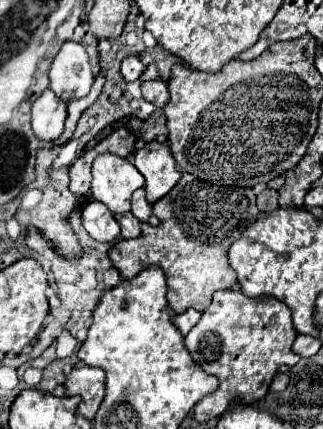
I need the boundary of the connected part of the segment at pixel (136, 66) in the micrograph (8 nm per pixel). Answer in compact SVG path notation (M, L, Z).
M135 54L125 56L123 62L121 62L121 74L123 74L123 78L125 78L127 82L139 80L141 74L143 74L143 70L145 70L145 64L143 64L141 58L135 56Z

